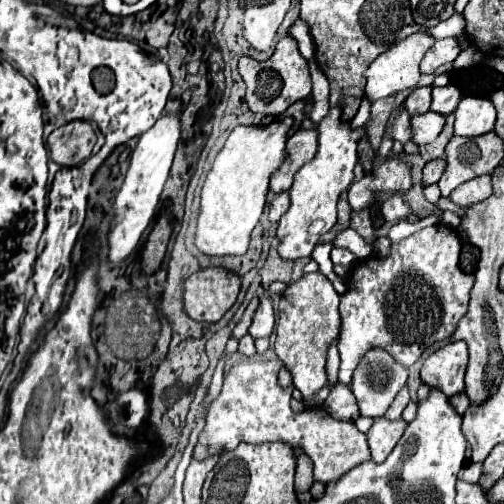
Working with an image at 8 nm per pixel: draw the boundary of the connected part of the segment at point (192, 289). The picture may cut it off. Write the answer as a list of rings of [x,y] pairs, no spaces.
[[[223,266],[203,268],[185,282],[185,312],[197,322],[217,322],[237,300],[241,278]]]

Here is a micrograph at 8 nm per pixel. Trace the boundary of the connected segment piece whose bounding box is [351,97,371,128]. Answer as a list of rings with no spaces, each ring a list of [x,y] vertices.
[[[364,97],[357,114],[351,121],[351,126],[353,126],[353,128],[363,126],[369,120],[370,109],[371,109],[371,102]]]

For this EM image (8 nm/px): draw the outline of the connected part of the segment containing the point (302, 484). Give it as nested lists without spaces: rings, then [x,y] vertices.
[[[297,454],[297,474],[295,474],[295,490],[303,492],[313,486],[313,462],[309,462],[307,454]]]

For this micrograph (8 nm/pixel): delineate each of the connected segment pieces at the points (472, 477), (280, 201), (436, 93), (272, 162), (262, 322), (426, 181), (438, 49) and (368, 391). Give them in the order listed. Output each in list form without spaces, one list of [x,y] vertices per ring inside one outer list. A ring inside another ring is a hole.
[[[469,464],[459,472],[459,480],[465,482],[477,482],[481,476],[481,464]]]
[[[289,192],[277,194],[277,198],[269,204],[269,220],[277,222],[285,214],[287,208],[289,208]]]
[[[447,84],[443,88],[433,88],[433,104],[431,110],[439,114],[451,114],[461,100],[461,88],[455,84]]]
[[[283,118],[269,126],[237,126],[229,134],[201,190],[201,214],[195,236],[201,252],[209,256],[243,256],[247,252],[251,230],[265,208],[269,180],[287,158],[287,134],[291,126],[293,118]]]
[[[263,294],[261,296],[261,304],[255,312],[253,324],[249,328],[249,334],[253,338],[269,338],[275,326],[275,318],[273,318],[273,306],[271,306],[271,294]]]
[[[439,158],[439,160],[431,160],[425,164],[423,168],[423,186],[429,186],[429,184],[435,184],[441,174],[445,170],[445,158]]]
[[[455,38],[437,40],[421,60],[421,74],[433,74],[439,66],[453,62],[459,56],[459,52],[461,48]]]
[[[369,350],[351,382],[361,416],[381,418],[405,382],[407,370],[401,364],[397,364],[385,350]]]

